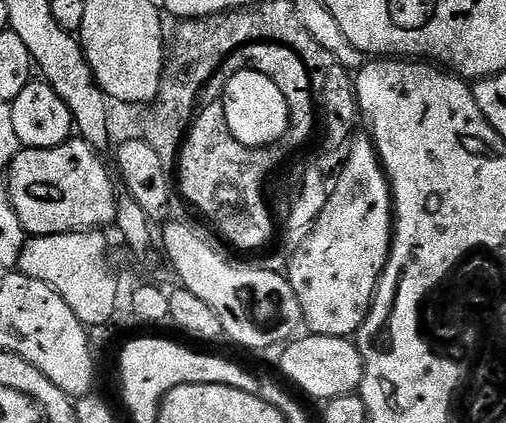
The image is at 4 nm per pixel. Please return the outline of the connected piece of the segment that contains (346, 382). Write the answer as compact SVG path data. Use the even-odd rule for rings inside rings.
M306 334L303 340L294 338L281 349L282 372L302 392L307 392L314 400L325 402L335 400L341 396L357 393L362 386L362 355L357 343L344 336L315 336Z

